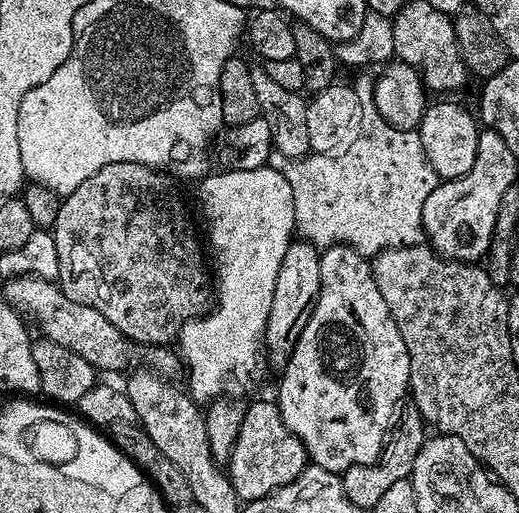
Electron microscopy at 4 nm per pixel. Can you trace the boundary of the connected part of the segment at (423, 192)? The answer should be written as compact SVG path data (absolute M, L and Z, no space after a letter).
M359 78L356 81L354 80L353 87L357 92L358 99L361 100L361 104L367 109L364 112L363 130L360 135L357 136L357 140L354 140L353 144L349 145L349 148L345 148L344 151L339 153L312 153L310 156L302 157L298 160L279 160L274 163L275 170L281 172L281 176L285 176L285 180L289 180L289 188L293 188L293 212L295 213L296 231L298 231L306 241L312 242L316 248L326 248L342 244L352 246L358 254L364 256L374 256L380 254L382 250L392 250L398 246L420 245L425 238L423 233L422 209L425 208L425 200L429 200L429 192L433 192L433 188L439 185L441 179L425 156L425 148L419 139L418 129L402 130L401 128L391 127L374 108L371 108L374 107L374 81L372 81L371 78Z

